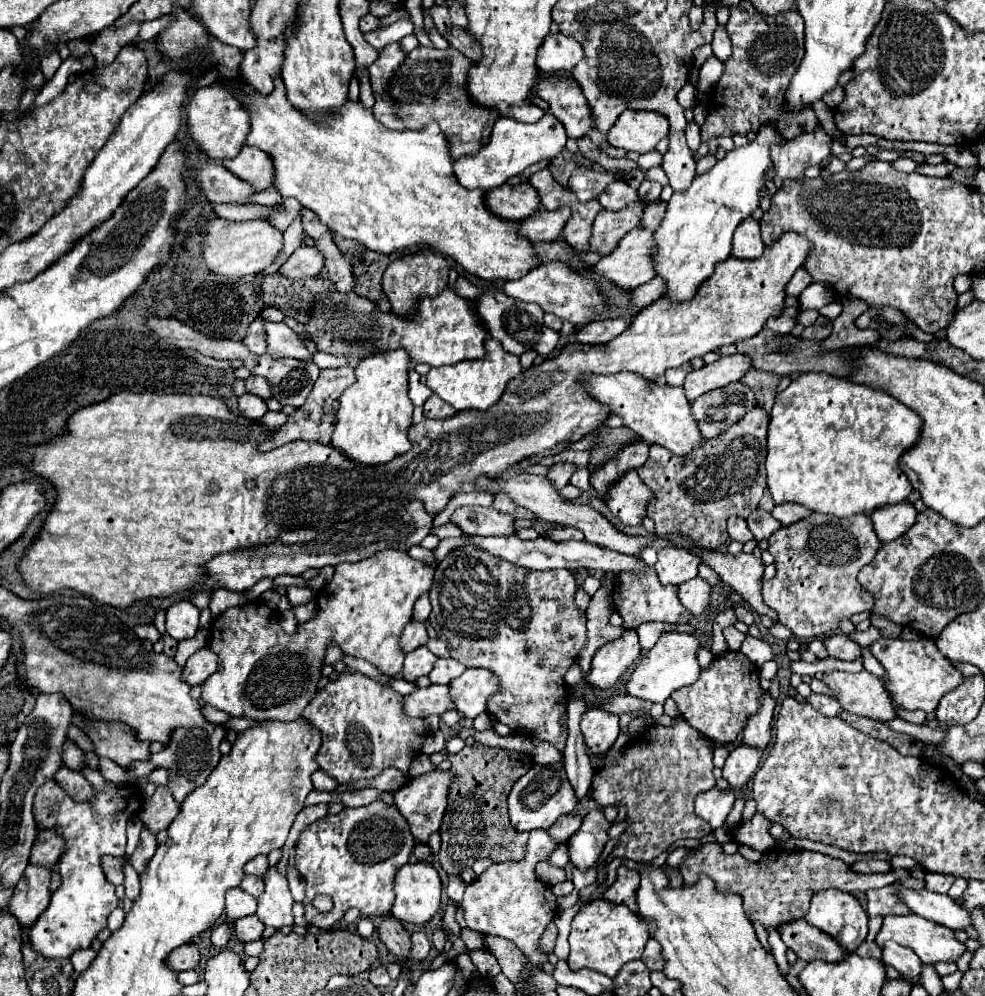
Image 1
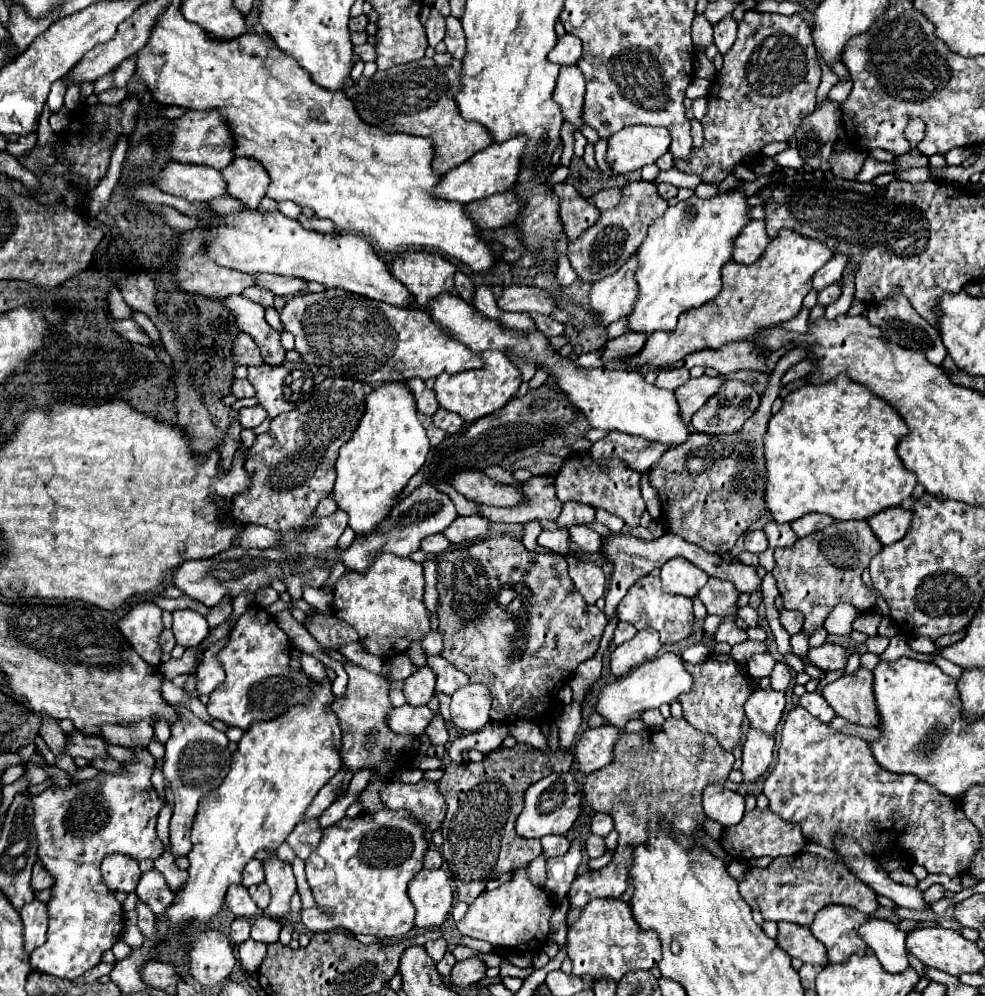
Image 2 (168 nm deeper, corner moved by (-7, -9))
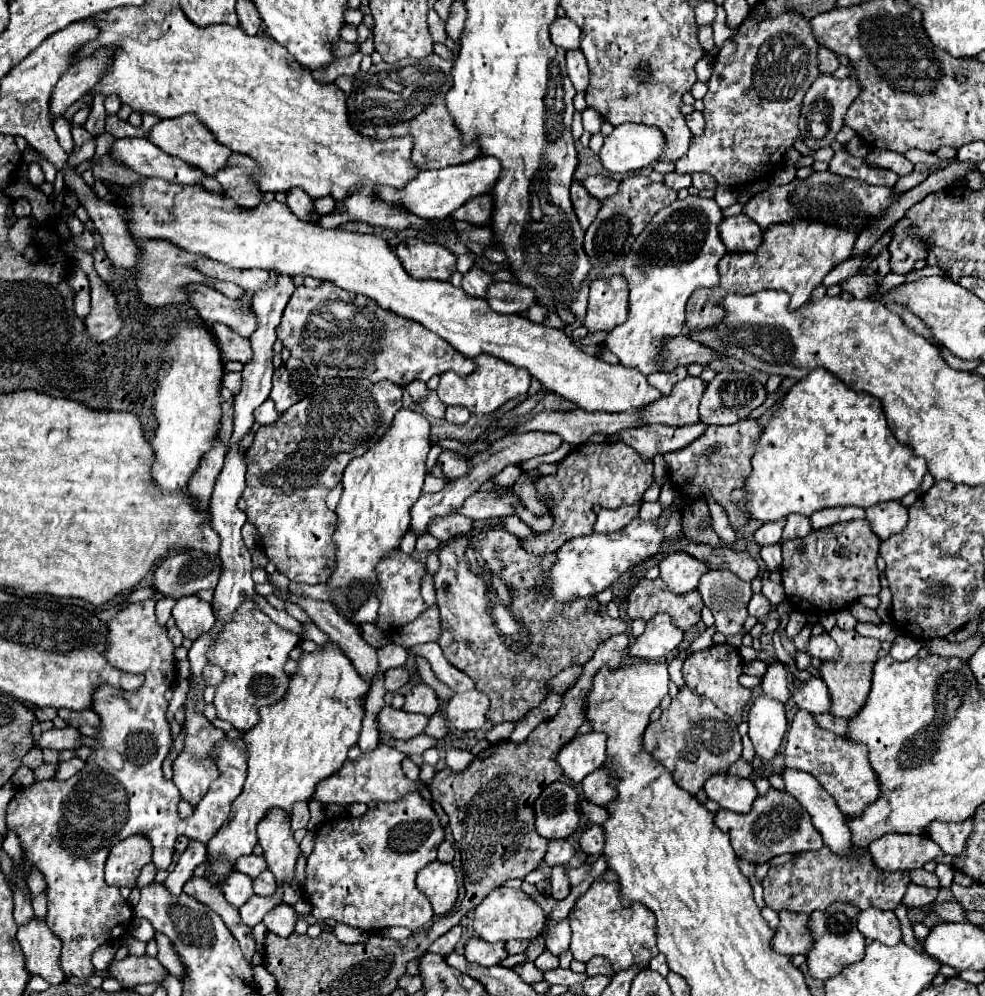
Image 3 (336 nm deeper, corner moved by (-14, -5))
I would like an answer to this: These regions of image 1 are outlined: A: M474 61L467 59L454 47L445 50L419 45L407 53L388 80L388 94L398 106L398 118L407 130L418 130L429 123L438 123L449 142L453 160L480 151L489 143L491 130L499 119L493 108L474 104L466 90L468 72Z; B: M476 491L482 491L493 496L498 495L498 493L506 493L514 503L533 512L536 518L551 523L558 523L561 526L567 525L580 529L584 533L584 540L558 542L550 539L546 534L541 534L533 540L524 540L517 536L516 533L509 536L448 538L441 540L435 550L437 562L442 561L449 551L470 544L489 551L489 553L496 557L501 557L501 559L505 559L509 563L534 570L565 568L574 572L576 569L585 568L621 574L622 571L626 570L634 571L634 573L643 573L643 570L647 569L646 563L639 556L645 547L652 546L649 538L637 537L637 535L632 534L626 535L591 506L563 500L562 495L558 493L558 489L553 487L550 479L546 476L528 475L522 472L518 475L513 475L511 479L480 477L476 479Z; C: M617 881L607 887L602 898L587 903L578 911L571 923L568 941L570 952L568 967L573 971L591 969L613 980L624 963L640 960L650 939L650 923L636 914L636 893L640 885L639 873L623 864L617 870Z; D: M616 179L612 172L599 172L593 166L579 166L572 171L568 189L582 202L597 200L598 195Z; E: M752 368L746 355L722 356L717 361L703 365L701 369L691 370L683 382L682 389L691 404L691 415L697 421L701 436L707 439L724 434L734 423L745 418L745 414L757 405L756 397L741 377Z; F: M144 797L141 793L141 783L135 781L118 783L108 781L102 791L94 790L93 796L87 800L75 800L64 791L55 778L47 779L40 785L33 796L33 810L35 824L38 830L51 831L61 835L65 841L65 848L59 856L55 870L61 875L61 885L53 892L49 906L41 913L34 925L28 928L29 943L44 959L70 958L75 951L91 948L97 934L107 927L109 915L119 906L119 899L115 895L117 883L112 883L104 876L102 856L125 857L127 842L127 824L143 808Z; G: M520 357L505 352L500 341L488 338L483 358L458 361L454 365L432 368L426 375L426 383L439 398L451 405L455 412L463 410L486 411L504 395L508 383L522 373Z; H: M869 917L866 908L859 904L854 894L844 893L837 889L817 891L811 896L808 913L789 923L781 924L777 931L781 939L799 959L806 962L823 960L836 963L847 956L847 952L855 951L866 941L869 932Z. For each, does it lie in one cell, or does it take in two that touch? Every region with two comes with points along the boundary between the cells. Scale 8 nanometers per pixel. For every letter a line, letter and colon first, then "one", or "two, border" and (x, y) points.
A: one
B: two, border (584, 540), (623, 554), (638, 556)
C: two, border (602, 898), (624, 904), (635, 913)
D: one
E: two, border (739, 380), (708, 390), (701, 394), (692, 404)
F: one
G: one
H: two, border (804, 917), (807, 922), (826, 933), (846, 952)

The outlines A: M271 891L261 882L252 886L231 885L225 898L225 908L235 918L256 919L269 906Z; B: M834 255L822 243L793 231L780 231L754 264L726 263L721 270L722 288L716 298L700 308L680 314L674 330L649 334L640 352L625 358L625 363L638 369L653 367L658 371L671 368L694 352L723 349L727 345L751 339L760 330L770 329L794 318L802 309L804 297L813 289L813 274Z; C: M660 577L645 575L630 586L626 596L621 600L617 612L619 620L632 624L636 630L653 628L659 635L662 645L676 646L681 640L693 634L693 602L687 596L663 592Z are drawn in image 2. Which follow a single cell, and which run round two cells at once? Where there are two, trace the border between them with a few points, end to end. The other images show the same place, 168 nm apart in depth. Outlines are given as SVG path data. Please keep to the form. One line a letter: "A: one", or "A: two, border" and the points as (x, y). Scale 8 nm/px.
A: two, border (249, 887), (249, 895), (262, 913)
B: one
C: one

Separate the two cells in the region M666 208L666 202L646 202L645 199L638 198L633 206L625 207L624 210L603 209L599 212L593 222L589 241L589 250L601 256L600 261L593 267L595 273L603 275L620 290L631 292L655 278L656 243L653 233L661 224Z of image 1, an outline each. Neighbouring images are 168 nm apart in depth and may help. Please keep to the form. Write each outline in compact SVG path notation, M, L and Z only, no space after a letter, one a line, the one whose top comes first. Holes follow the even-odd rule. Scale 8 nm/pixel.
M638 198L633 206L624 210L610 211L603 209L596 215L589 241L589 250L598 253L601 258L610 255L617 244L631 229L637 227L650 202Z
M650 202L637 227L631 229L631 231L619 241L617 248L613 250L610 255L602 257L600 261L594 265L593 269L595 273L603 275L605 279L611 281L611 283L620 288L620 290L631 292L633 292L636 287L655 278L654 257L656 256L656 243L653 240L653 233L655 233L657 227L661 224L666 208L666 202Z

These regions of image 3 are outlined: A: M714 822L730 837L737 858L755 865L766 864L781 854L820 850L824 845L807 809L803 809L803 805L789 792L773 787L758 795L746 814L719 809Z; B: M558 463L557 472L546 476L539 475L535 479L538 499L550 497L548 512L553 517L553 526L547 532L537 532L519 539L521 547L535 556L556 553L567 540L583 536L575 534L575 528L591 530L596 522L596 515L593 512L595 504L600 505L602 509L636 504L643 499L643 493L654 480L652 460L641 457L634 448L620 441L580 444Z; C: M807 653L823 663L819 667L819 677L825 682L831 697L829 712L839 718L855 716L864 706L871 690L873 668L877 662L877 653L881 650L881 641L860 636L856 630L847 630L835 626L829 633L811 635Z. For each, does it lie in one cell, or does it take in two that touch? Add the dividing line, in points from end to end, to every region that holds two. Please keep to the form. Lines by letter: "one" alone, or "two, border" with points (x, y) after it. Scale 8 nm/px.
A: one
B: one
C: two, border (828, 633), (838, 647), (839, 652), (831, 658), (821, 660)

